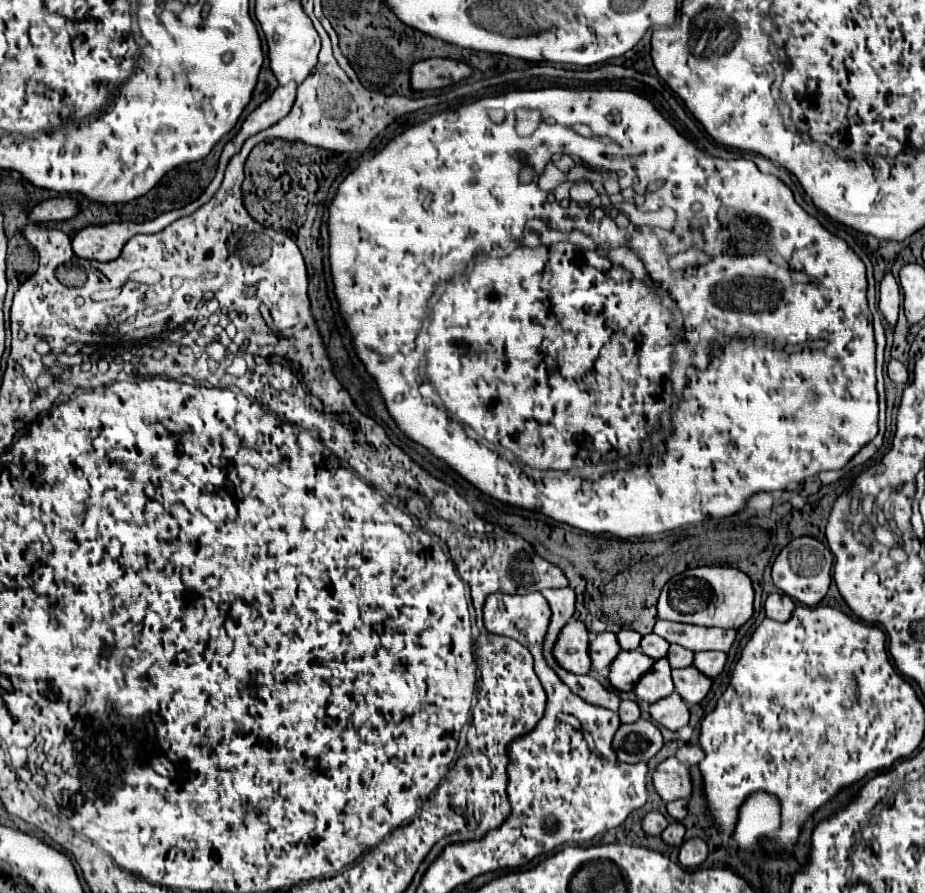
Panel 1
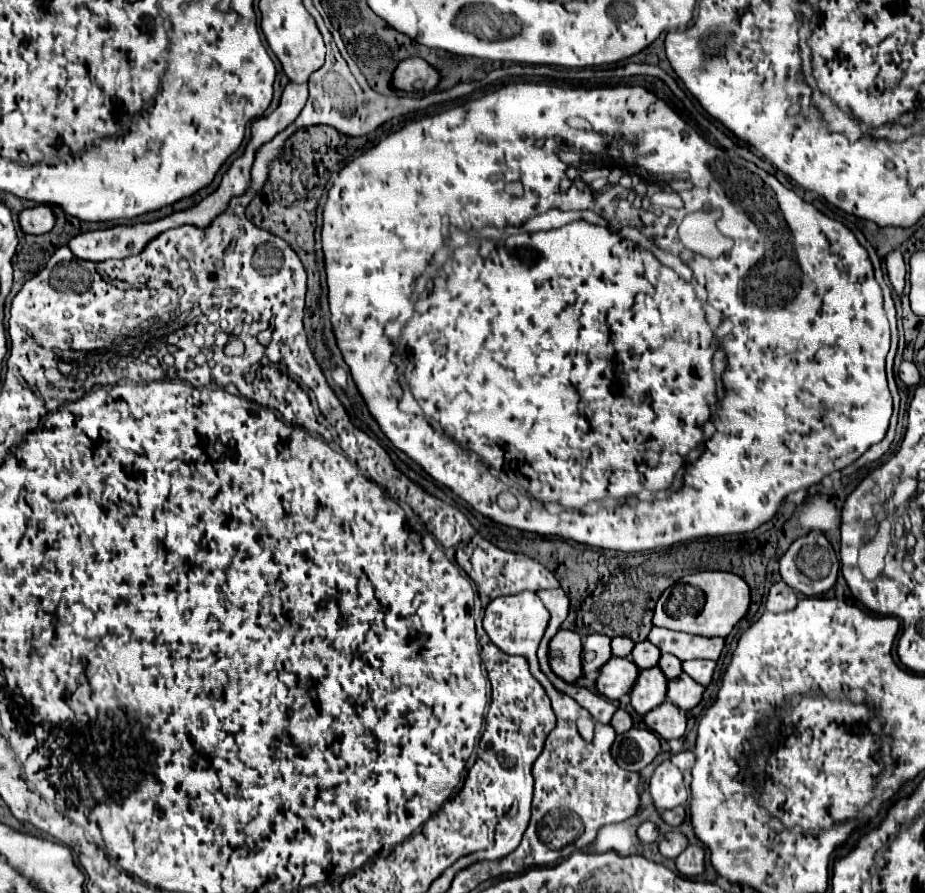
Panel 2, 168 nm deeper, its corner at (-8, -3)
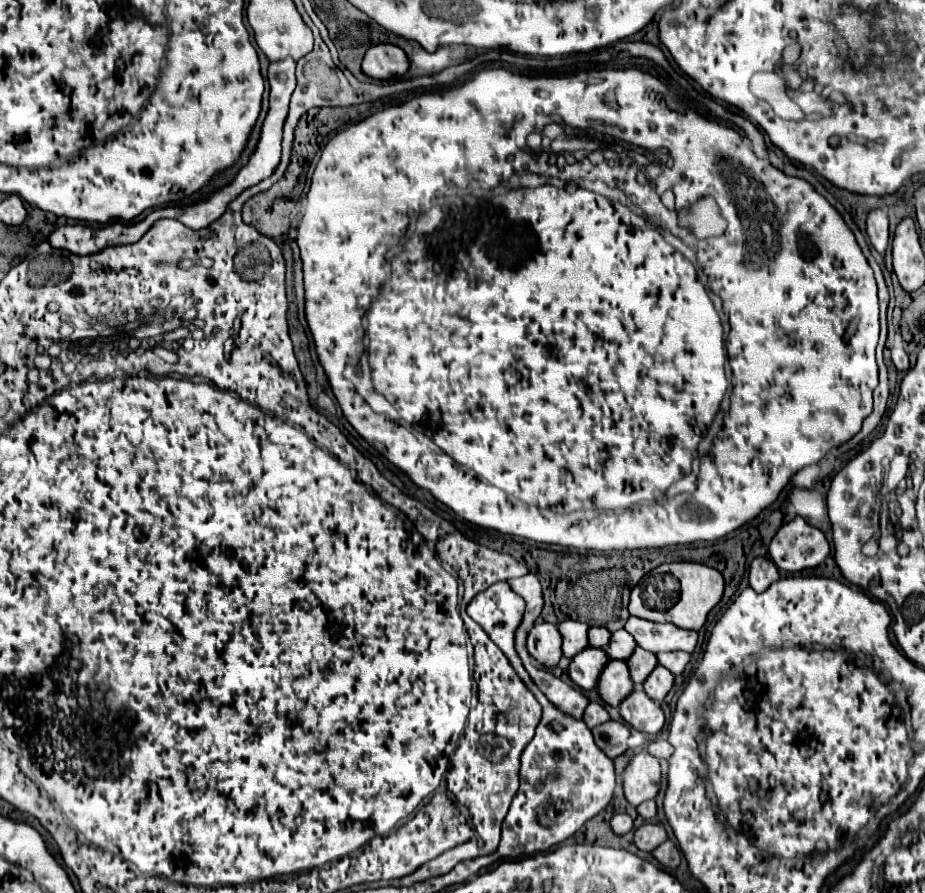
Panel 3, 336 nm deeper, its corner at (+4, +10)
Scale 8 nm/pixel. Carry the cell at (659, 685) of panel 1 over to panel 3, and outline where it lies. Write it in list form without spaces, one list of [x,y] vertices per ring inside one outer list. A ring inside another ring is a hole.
[[[608,660],[608,664],[604,666],[604,670],[598,678],[596,690],[598,690],[604,704],[618,706],[620,700],[624,700],[624,696],[628,696],[634,690],[626,662]]]

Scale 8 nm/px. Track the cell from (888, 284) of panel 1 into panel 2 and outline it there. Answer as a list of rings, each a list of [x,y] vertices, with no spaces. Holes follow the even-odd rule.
[[[892,251],[886,257],[886,267],[888,267],[888,277],[890,277],[890,283],[892,283],[894,291],[896,291],[896,295],[902,295],[902,291],[904,291],[904,275],[906,275],[906,265],[904,265],[902,253]]]

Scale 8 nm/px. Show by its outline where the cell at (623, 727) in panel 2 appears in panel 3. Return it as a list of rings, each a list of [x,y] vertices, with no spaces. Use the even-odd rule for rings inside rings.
[[[590,702],[588,708],[584,710],[584,716],[582,716],[584,724],[588,724],[588,728],[594,728],[598,724],[604,724],[606,720],[610,720],[608,712],[604,710],[604,706],[600,702]]]

